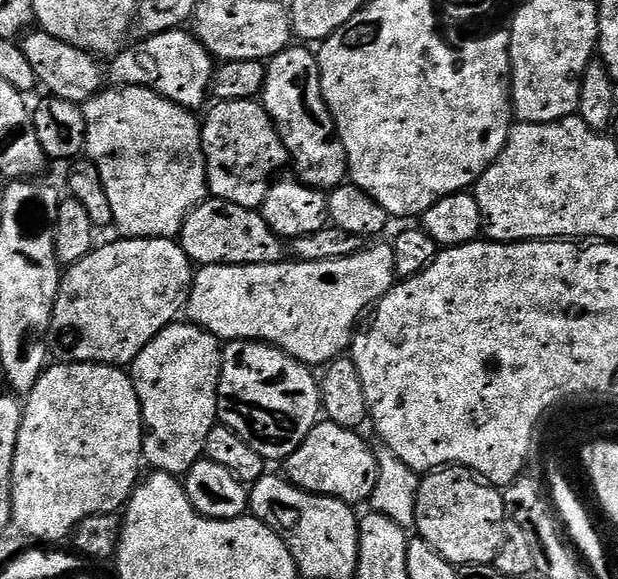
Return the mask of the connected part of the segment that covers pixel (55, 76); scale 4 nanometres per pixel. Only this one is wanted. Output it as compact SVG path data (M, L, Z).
M42 29L28 30L22 36L21 48L48 96L82 105L104 90L103 67L99 64L102 62L91 52L69 45Z

